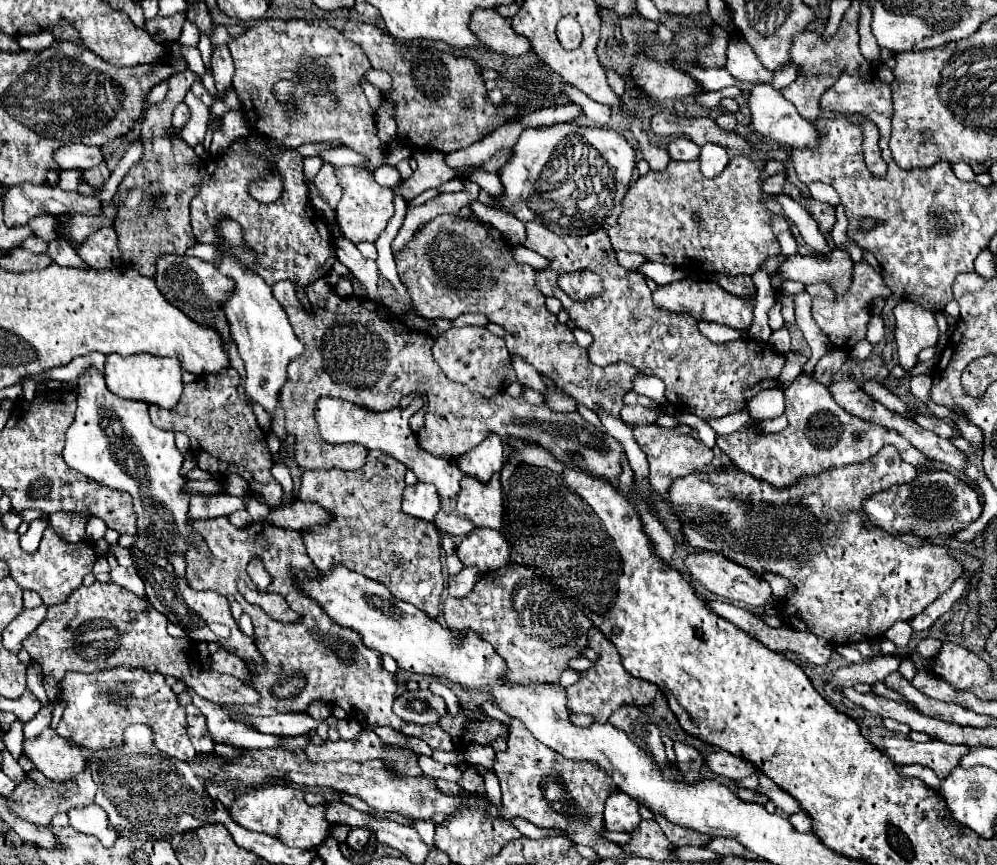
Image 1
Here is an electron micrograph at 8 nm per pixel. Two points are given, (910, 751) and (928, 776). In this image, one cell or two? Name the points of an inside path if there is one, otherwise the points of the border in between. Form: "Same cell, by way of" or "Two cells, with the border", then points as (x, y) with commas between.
Two cells, with the border (896, 767), (903, 768), (903, 766), (915, 764), (925, 765), (926, 767), (932, 768), (936, 772), (936, 775), (941, 779), (941, 782)

